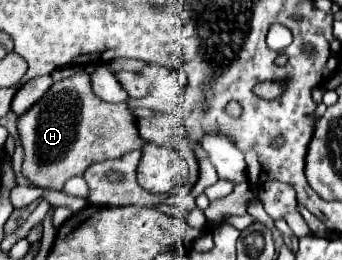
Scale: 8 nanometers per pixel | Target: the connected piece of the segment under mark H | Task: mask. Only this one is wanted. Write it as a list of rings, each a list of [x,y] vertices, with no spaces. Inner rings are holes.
[[[80,70],[72,78],[66,78],[62,82],[54,82],[54,86],[30,108],[26,114],[18,118],[18,132],[20,140],[24,146],[24,176],[40,188],[48,190],[62,190],[62,184],[72,178],[72,176],[82,176],[86,168],[94,162],[102,160],[114,160],[126,150],[142,148],[142,160],[140,160],[140,186],[148,190],[150,182],[150,172],[160,174],[160,182],[166,182],[166,176],[172,176],[170,184],[180,184],[174,182],[174,176],[180,176],[186,180],[188,166],[186,162],[178,156],[174,148],[158,148],[158,146],[148,146],[142,142],[138,136],[136,120],[128,108],[126,102],[120,104],[110,104],[100,100],[92,92],[90,84],[90,74]]]

